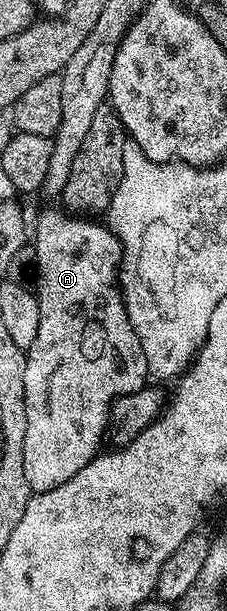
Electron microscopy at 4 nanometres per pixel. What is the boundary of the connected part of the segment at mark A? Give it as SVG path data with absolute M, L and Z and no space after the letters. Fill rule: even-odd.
M50 210L34 222L34 245L36 247L37 258L34 269L34 293L38 300L40 315L38 316L38 336L34 336L34 344L24 355L24 407L26 408L26 436L24 437L24 467L26 468L26 480L29 491L41 494L47 490L58 488L58 484L66 484L90 460L101 453L103 442L106 442L106 431L108 428L108 417L112 409L112 403L117 398L133 394L143 390L149 381L148 365L146 356L142 352L142 344L134 332L134 328L128 319L128 313L124 307L124 296L120 292L118 281L118 271L120 269L120 257L124 254L124 249L120 247L120 239L112 233L107 225L99 226L96 222L83 222L83 217L69 216L67 213L59 214L56 210Z

